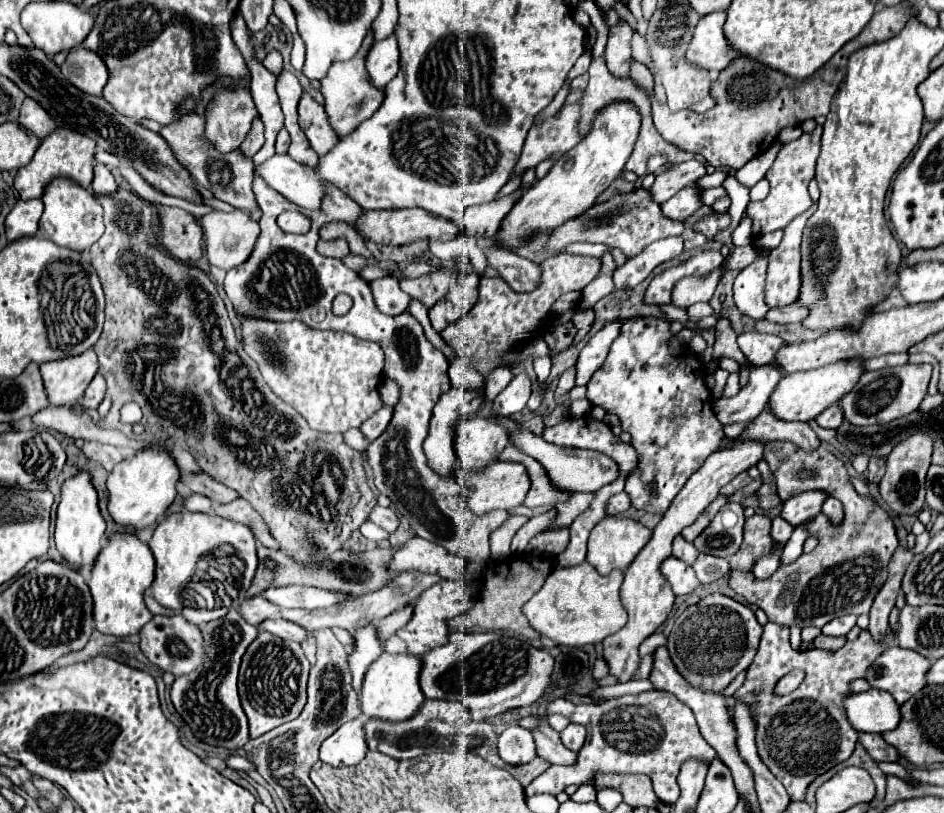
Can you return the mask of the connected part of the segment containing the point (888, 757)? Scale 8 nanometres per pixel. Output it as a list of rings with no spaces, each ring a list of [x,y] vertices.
[[[859,734],[859,742],[865,746],[869,756],[875,762],[899,762],[899,752],[891,744],[887,744],[881,734]]]

